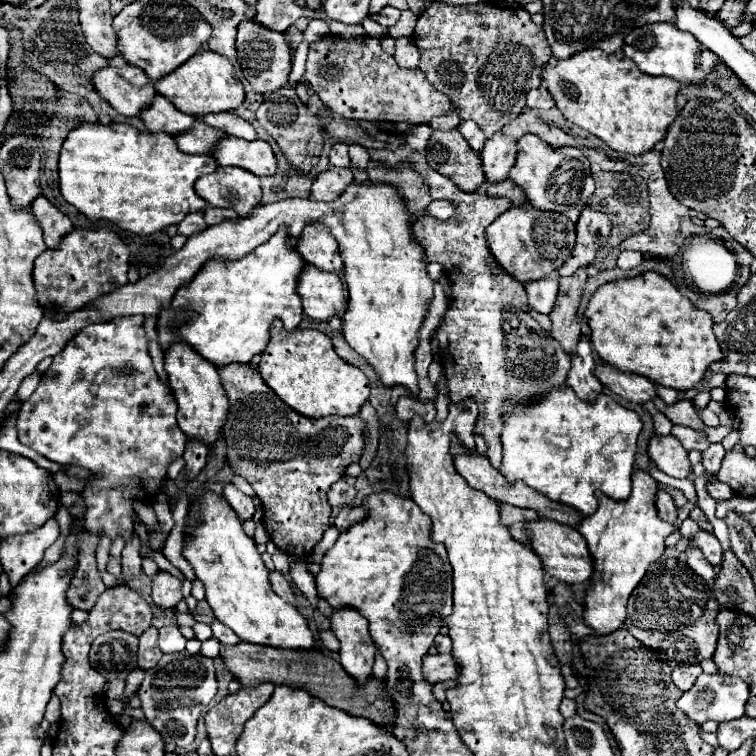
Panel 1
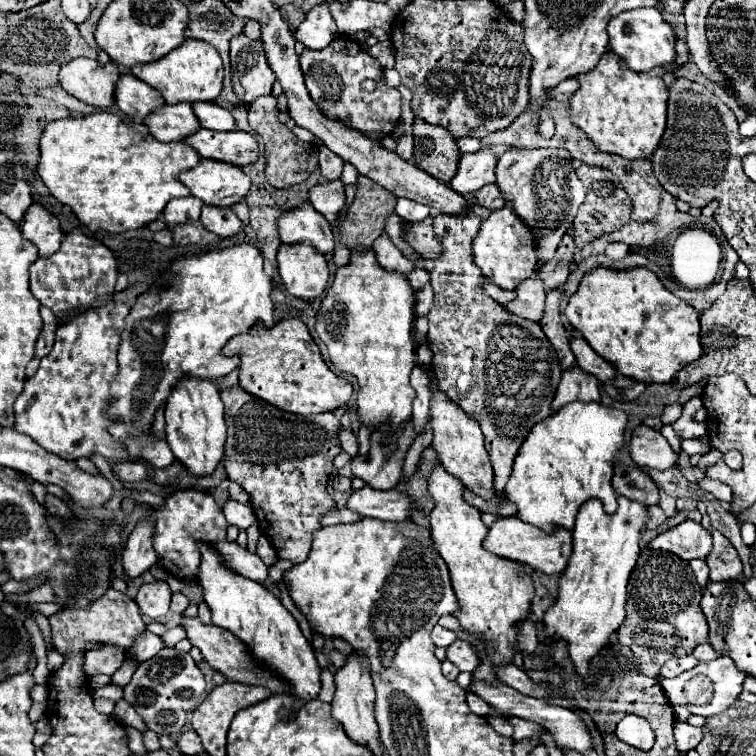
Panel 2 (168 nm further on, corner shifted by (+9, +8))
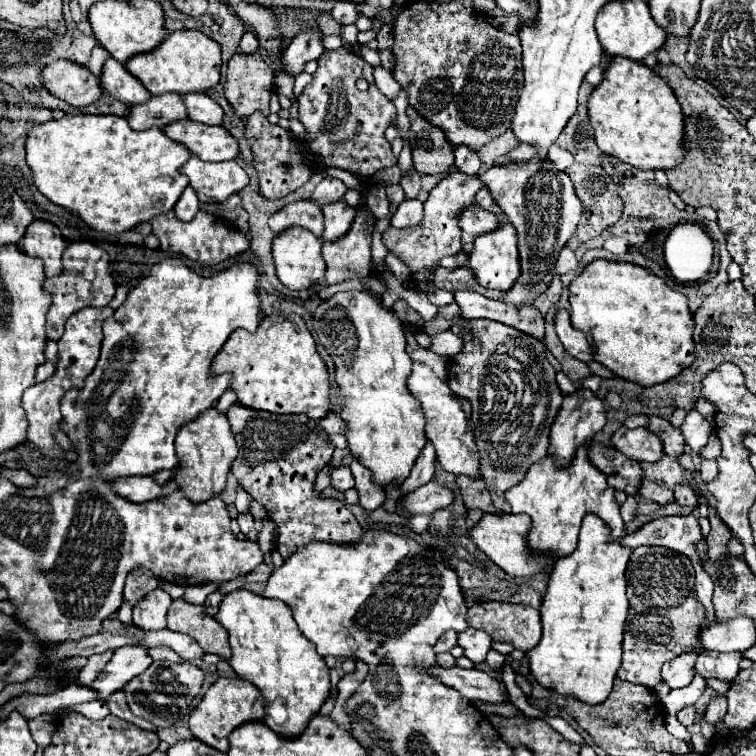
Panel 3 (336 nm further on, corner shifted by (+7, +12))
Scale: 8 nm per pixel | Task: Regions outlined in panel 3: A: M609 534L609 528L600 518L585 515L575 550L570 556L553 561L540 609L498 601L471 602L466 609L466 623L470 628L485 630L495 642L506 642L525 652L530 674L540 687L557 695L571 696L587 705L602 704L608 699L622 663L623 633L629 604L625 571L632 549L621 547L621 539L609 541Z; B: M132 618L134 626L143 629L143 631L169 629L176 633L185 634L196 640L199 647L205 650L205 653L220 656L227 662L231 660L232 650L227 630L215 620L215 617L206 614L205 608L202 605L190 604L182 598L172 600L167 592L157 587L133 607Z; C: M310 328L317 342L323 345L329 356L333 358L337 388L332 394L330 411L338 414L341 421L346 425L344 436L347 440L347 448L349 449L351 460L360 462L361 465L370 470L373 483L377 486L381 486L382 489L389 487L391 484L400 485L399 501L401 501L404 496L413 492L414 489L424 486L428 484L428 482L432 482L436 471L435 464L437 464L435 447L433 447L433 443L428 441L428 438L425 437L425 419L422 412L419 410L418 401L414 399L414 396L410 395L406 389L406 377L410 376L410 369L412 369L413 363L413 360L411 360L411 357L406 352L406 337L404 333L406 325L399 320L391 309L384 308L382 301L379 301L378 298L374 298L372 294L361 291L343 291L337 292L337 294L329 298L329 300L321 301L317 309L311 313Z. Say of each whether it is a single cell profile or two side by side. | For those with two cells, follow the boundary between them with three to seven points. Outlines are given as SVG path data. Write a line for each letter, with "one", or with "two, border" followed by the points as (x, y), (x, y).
A: two, border (540, 609), (540, 638), (532, 648), (525, 652)
B: two, border (172, 600), (165, 615), (167, 628)
C: two, border (427, 440), (408, 475), (400, 485)

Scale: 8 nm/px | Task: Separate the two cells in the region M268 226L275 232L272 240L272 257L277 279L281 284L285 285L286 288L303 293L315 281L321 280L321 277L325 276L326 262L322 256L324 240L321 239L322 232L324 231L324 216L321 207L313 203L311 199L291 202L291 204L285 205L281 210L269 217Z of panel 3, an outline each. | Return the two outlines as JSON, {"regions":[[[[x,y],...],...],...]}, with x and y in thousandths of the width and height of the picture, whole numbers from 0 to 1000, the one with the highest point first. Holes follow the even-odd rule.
{"regions":[[[[411,263],[385,267],[360,283],[354,291],[354,299],[361,303],[364,311],[390,298],[399,299],[414,307],[415,312],[425,315],[429,306],[429,286],[425,274],[414,269]]],[[[388,299],[370,307],[360,317],[360,340],[366,369],[389,385],[403,386],[419,370],[430,365],[431,347],[426,339],[429,317],[399,299]]]]}

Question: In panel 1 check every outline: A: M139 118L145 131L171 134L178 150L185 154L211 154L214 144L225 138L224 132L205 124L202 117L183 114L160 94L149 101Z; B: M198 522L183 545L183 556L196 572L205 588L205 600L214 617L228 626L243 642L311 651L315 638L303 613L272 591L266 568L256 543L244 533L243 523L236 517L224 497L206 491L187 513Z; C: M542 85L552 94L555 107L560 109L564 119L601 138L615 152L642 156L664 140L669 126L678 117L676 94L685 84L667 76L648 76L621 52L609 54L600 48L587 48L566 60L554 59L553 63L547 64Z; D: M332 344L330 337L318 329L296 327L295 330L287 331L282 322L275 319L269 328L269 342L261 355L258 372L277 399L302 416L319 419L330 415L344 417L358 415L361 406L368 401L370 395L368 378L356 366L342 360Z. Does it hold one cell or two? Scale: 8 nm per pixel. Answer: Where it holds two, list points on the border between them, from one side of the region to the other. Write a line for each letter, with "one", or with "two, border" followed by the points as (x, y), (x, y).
A: two, border (196, 118), (188, 130), (173, 136)
B: one
C: one
D: one

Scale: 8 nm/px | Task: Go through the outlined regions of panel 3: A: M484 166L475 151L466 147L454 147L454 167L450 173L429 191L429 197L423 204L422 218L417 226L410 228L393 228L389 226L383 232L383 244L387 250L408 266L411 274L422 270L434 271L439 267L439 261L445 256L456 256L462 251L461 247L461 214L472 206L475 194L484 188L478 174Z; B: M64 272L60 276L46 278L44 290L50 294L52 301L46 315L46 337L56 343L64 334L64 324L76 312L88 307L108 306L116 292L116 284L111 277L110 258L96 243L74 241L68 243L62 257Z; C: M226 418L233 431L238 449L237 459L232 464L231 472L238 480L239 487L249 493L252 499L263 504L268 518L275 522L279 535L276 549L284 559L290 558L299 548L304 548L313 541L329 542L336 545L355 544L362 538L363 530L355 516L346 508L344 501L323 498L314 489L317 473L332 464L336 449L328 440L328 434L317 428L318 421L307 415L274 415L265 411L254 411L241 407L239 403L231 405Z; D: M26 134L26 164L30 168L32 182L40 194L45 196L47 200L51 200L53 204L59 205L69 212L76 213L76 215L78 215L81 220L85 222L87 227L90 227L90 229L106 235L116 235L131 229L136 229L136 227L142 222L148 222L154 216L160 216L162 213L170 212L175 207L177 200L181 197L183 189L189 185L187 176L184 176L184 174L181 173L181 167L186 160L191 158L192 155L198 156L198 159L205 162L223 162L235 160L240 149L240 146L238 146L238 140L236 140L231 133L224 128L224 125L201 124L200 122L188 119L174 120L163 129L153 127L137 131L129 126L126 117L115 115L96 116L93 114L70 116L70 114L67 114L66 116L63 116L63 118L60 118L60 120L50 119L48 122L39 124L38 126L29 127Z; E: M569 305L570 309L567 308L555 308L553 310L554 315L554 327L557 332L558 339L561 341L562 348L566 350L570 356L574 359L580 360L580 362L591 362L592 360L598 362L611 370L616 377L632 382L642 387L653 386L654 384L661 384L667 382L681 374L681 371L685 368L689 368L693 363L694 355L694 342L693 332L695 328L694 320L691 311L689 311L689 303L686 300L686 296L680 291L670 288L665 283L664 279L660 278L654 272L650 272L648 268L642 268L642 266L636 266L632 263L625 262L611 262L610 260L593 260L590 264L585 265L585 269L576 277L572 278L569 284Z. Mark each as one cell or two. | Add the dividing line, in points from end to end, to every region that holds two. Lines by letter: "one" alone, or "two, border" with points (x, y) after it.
A: two, border (453, 168), (457, 168), (463, 174), (477, 177)
B: one
C: one
D: two, border (162, 129), (166, 135), (181, 144), (191, 155)
E: two, border (570, 309), (570, 323), (586, 337), (592, 349), (593, 359)

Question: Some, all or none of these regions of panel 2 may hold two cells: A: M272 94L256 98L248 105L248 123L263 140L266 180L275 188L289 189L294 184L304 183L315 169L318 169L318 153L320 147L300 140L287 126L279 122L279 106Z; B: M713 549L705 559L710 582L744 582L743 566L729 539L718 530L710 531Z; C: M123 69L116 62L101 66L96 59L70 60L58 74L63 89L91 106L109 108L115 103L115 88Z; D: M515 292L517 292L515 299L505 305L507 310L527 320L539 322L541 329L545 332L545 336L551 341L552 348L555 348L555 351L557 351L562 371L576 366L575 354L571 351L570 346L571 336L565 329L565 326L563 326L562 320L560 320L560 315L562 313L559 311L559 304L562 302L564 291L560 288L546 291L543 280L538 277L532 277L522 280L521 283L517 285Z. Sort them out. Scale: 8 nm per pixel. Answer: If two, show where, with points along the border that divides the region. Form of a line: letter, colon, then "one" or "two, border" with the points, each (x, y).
A: one
B: one
C: one
D: two, border (546, 291), (543, 306), (539, 321)

